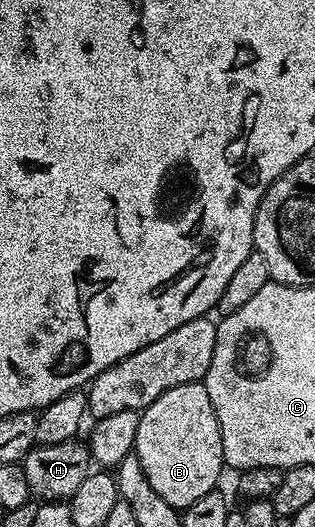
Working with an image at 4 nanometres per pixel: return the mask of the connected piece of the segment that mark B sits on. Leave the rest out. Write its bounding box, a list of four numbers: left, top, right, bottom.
[134,382,225,510]

